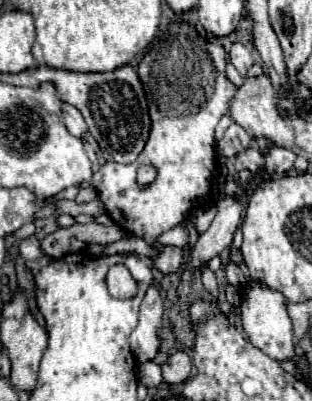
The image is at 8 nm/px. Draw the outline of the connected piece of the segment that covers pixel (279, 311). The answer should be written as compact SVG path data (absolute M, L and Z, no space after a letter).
M253 282L251 290L247 292L247 298L241 304L241 320L243 320L243 330L249 342L255 348L263 350L269 358L277 362L285 362L295 356L293 328L291 328L291 318L287 314L287 300L279 292L263 288L261 284Z

